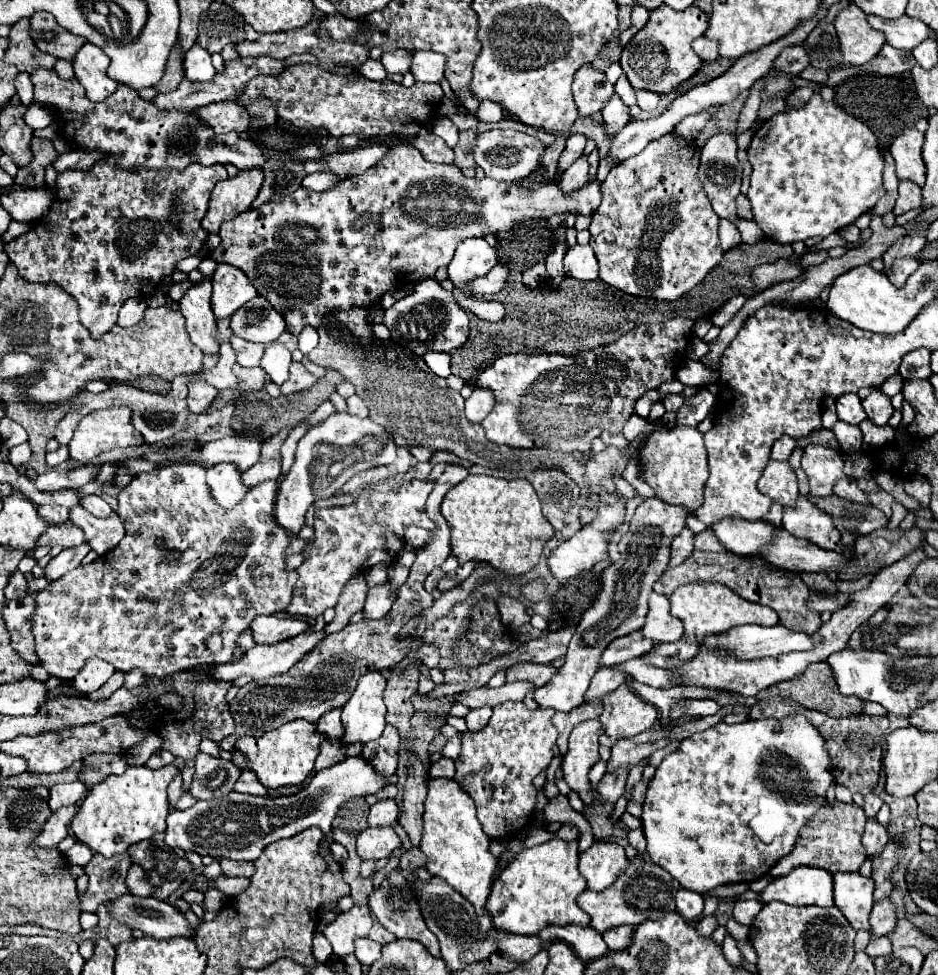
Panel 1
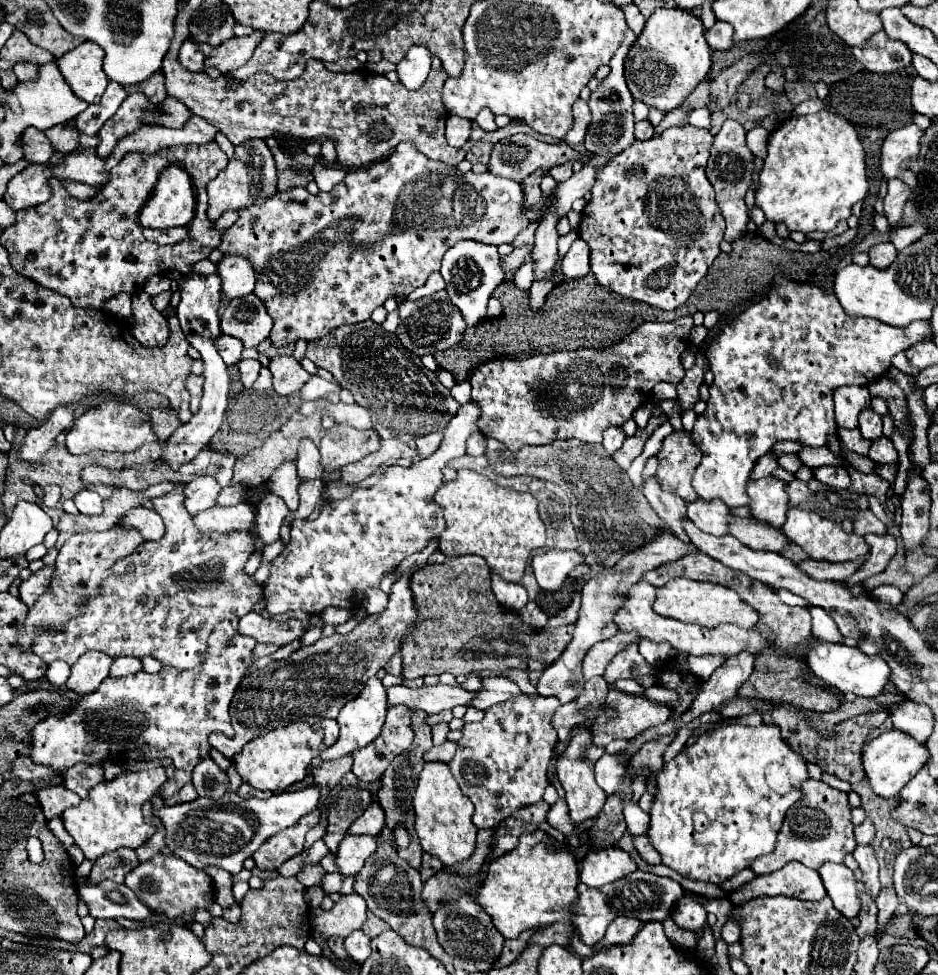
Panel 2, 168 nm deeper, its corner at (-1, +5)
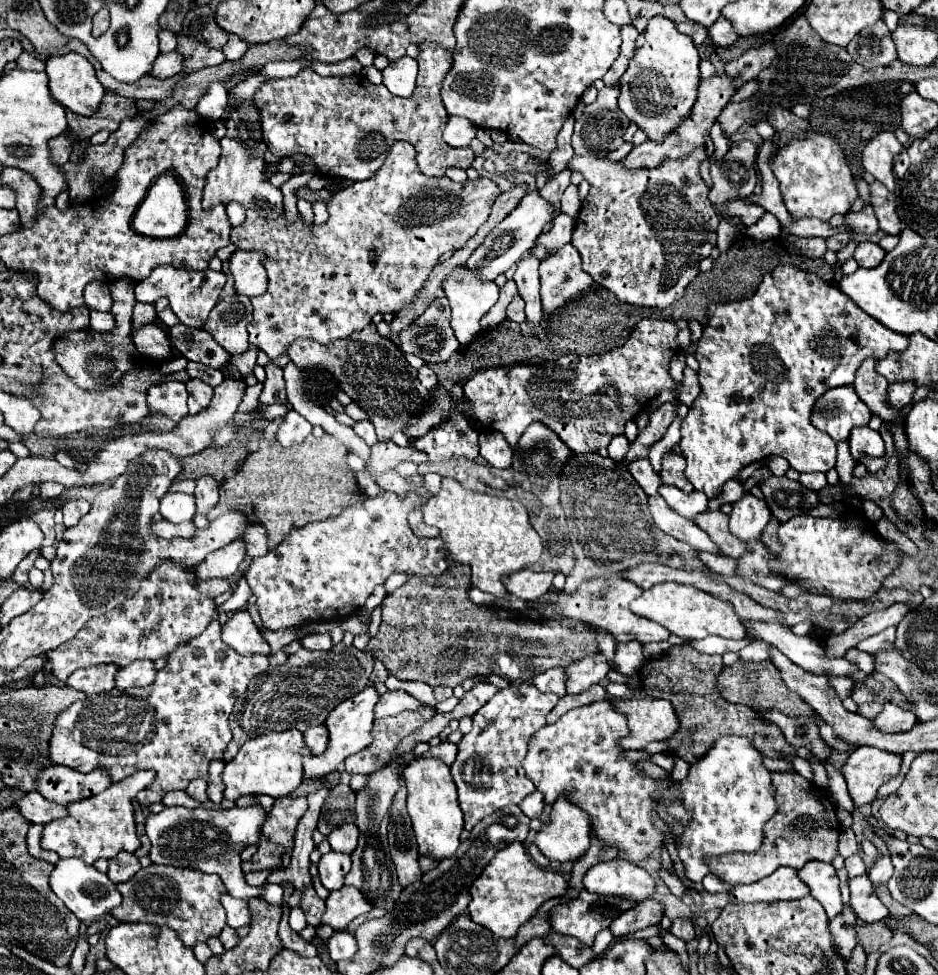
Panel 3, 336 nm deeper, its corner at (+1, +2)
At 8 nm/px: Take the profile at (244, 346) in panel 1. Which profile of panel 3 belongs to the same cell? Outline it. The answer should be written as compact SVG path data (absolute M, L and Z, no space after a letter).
M182 323L172 327L170 337L172 345L180 355L214 369L222 369L232 357L230 353L226 353L226 349L222 349L222 345L214 341L214 337L210 337L210 333L200 329L190 329Z

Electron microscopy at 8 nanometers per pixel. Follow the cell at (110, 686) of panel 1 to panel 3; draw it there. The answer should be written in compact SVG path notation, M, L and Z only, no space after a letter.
M134 661L128 667L122 667L116 673L116 687L120 689L128 689L128 687L144 687L150 685L150 681L154 681L156 669L152 661Z

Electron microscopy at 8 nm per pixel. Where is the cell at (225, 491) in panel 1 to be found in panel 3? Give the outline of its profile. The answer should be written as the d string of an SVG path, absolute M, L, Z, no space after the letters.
M166 493L160 501L160 515L172 523L192 521L196 513L196 497L188 493Z

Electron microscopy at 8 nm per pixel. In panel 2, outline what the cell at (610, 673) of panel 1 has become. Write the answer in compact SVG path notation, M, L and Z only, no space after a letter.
M632 642L620 654L612 658L612 662L608 664L604 672L604 678L608 684L612 684L618 678L636 678L636 676L650 674L650 672L652 672L652 666L640 656L638 644Z

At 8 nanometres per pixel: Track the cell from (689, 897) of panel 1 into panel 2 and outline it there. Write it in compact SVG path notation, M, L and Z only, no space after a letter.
M684 894L672 910L672 920L684 930L700 932L706 926L706 910L690 894Z

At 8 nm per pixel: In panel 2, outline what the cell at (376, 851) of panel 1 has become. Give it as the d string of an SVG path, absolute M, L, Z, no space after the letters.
M344 836L336 852L336 870L342 876L354 876L364 866L366 858L376 850L376 838Z

